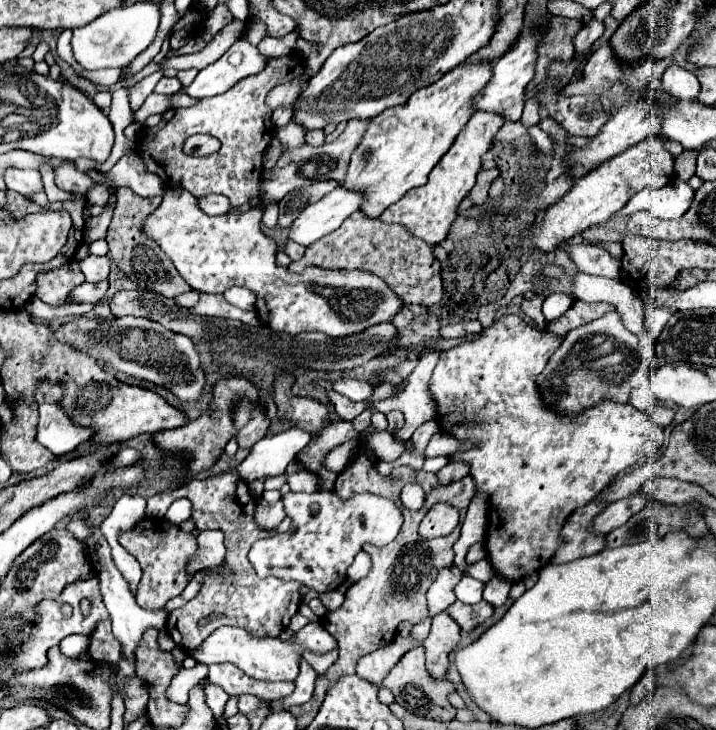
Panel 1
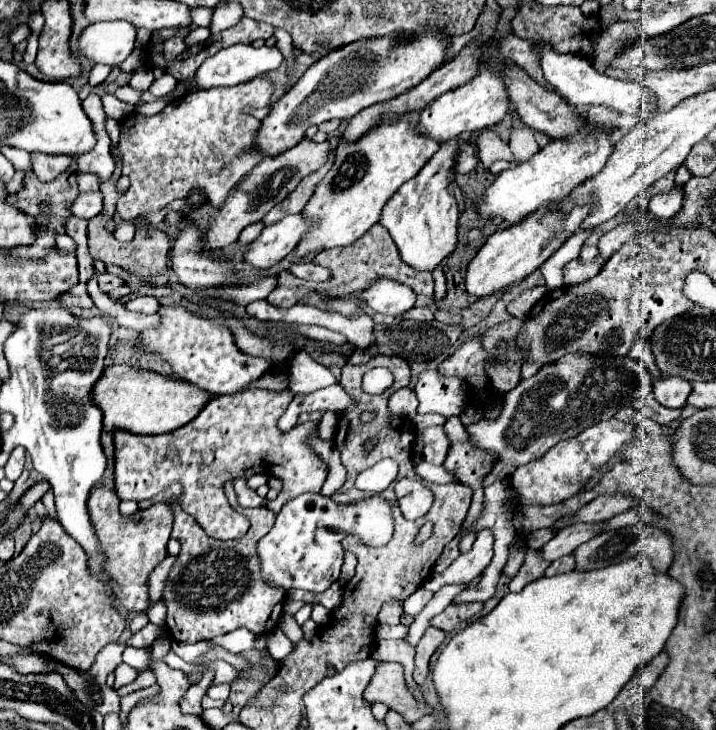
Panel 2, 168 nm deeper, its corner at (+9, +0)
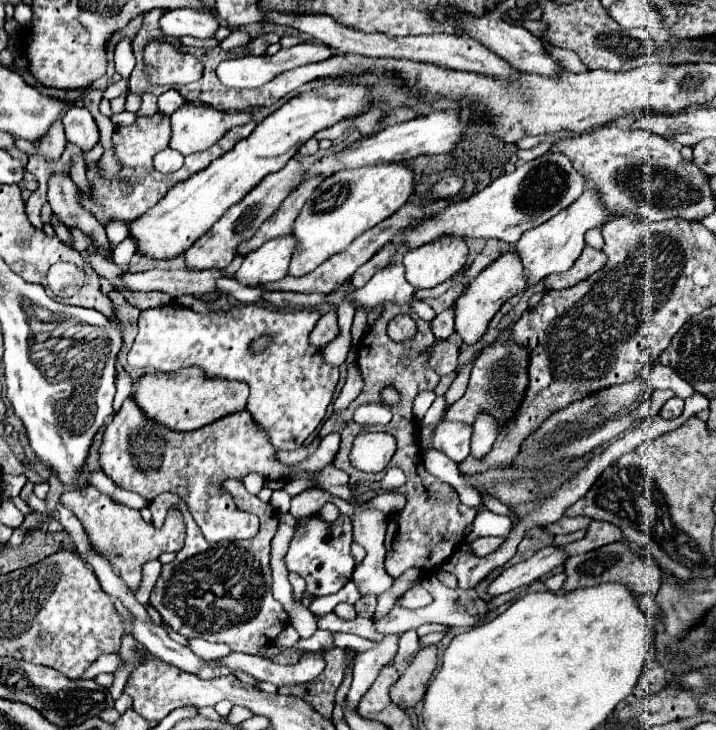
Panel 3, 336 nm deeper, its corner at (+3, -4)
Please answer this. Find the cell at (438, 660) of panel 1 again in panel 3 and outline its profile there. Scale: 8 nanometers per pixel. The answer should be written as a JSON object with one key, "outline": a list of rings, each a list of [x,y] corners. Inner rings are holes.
{"outline":[[[429,644],[417,652],[405,674],[393,684],[391,700],[403,708],[415,706],[425,694],[435,666],[437,666],[437,644]]]}

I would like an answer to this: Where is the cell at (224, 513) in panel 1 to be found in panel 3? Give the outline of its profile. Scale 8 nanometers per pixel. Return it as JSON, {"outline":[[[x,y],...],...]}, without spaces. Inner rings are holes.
{"outline":[[[227,480],[227,490],[233,494],[233,500],[239,510],[245,512],[255,512],[261,520],[261,530],[253,540],[239,540],[239,542],[221,542],[221,544],[207,544],[199,526],[191,518],[191,512],[183,508],[181,500],[172,493],[163,493],[151,501],[149,510],[152,514],[152,524],[161,527],[169,507],[178,507],[187,524],[187,536],[185,536],[185,546],[177,552],[177,558],[171,564],[163,566],[163,572],[157,580],[155,590],[151,592],[151,606],[159,610],[163,620],[179,634],[187,638],[205,638],[209,642],[225,642],[231,650],[245,652],[245,654],[257,654],[259,646],[273,644],[273,638],[281,634],[285,628],[285,618],[283,618],[283,606],[273,598],[271,594],[271,566],[269,566],[269,540],[273,538],[277,526],[279,526],[279,516],[275,516],[275,508],[267,502],[261,502],[257,496],[251,496],[241,480]]]}

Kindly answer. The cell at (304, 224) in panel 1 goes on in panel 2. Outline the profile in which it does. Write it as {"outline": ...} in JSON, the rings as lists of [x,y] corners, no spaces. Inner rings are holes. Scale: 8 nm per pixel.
{"outline":[[[301,214],[285,216],[277,224],[263,228],[259,238],[243,250],[243,260],[249,262],[253,268],[267,270],[281,262],[297,246],[303,232],[305,218],[301,218]]]}

